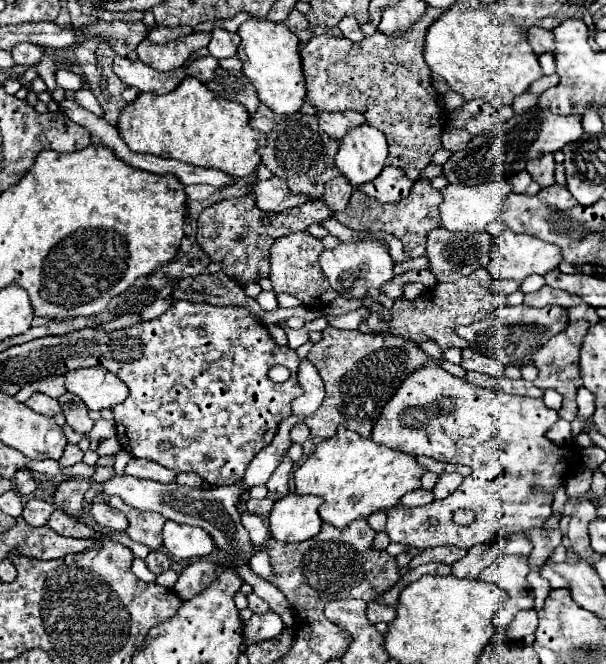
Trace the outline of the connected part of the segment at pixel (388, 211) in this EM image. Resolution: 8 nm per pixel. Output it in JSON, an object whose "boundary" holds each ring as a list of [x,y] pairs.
{"boundary":[[[418,180],[412,186],[408,198],[404,198],[404,200],[400,200],[396,204],[382,204],[382,202],[370,198],[370,196],[364,196],[364,192],[354,190],[346,210],[338,212],[334,216],[342,224],[346,224],[346,226],[350,226],[354,230],[360,230],[360,232],[384,230],[384,232],[394,234],[398,240],[402,240],[404,252],[410,258],[416,258],[416,256],[424,256],[426,254],[426,234],[430,230],[434,230],[436,226],[440,226],[440,210],[438,210],[440,200],[442,200],[442,194],[436,188],[432,188],[430,182]]]}

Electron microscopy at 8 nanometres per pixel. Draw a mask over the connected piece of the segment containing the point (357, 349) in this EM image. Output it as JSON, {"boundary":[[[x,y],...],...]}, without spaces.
{"boundary":[[[328,326],[322,332],[322,340],[316,342],[310,350],[310,362],[318,368],[326,398],[322,406],[306,420],[310,434],[320,438],[332,438],[338,426],[358,432],[362,438],[368,438],[382,408],[396,394],[402,380],[410,372],[426,366],[432,358],[420,350],[418,344],[404,340],[394,334],[364,334],[358,330],[338,330]]]}

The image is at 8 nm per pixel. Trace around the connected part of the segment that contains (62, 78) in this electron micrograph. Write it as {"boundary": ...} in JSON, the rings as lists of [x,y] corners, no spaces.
{"boundary":[[[56,70],[56,82],[64,90],[76,90],[76,88],[84,86],[82,78],[70,70]]]}

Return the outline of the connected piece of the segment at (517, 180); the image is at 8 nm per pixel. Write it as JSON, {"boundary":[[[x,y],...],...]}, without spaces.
{"boundary":[[[518,172],[518,174],[516,174],[516,176],[512,176],[508,182],[512,184],[512,190],[514,190],[516,194],[534,196],[534,194],[540,190],[540,186],[530,178],[530,174],[528,174],[528,172]]]}

